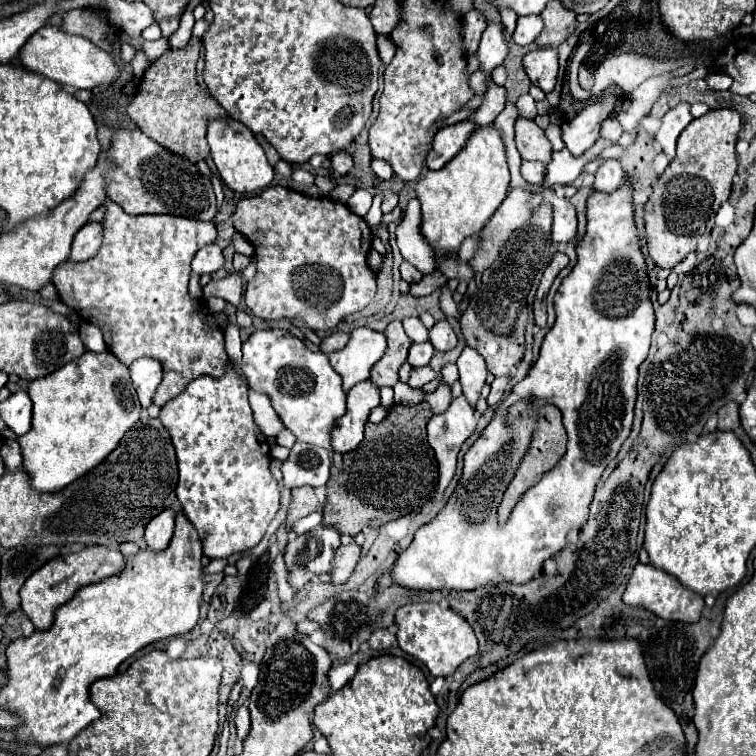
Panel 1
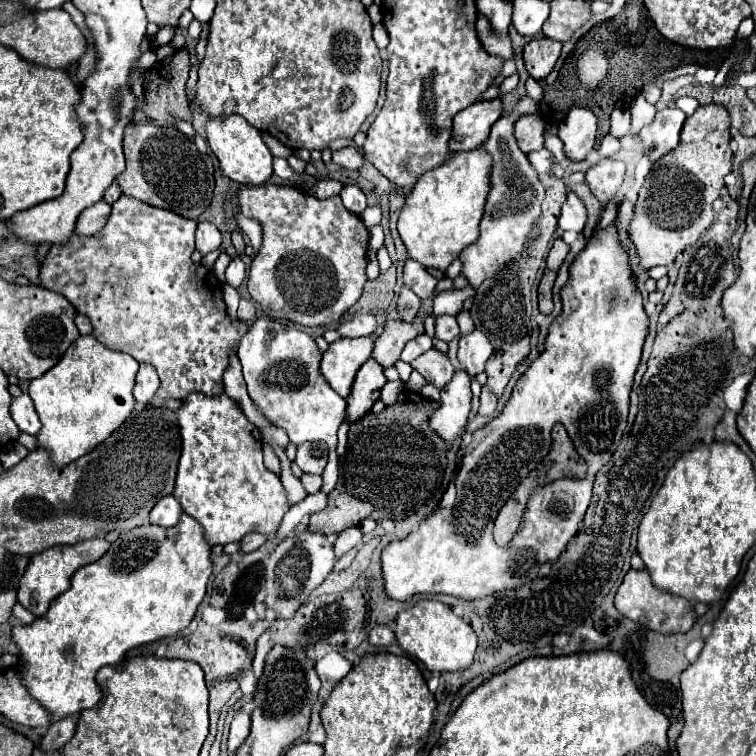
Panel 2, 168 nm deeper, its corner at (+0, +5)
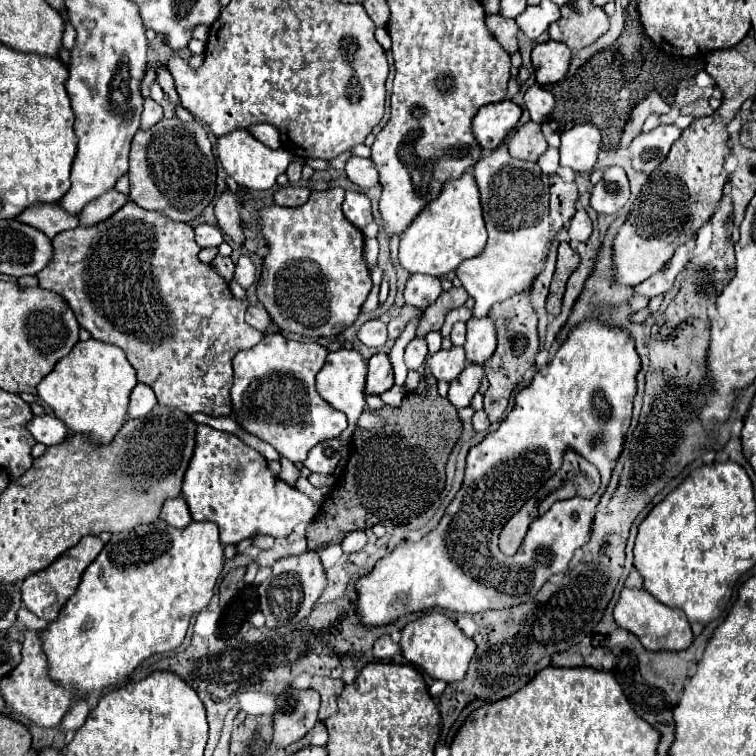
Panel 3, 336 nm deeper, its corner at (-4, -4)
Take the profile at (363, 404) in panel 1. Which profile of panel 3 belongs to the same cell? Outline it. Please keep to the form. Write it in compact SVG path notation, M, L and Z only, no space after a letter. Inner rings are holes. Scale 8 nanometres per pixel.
M375 354L367 362L367 384L365 384L365 394L379 396L387 392L393 386L393 370L389 364L387 354Z

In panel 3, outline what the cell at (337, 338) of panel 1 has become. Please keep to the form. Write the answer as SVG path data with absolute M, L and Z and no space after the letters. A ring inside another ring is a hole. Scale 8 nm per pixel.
M377 318L369 320L359 328L357 336L365 346L383 346L387 342L387 324Z

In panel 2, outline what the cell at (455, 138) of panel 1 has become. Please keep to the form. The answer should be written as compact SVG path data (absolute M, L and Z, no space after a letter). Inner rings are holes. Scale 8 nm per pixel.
M501 99L477 101L467 109L459 111L453 119L451 133L451 151L471 151L481 147L491 131L491 125L501 117L503 103Z

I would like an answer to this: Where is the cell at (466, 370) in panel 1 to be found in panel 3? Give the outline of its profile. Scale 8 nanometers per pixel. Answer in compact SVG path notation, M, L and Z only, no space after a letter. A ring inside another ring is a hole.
M489 316L477 320L471 318L467 322L467 340L465 340L465 354L471 364L483 366L491 354L495 352L495 324Z

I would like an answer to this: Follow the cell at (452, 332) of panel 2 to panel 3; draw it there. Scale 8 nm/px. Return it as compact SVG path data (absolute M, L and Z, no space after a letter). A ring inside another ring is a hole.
M465 322L453 324L453 330L451 330L449 338L451 338L453 346L463 346L463 342L465 342Z

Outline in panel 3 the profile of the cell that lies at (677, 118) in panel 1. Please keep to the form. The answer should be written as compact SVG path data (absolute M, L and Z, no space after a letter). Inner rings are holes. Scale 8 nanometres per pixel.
M661 124L647 134L641 134L631 142L633 166L651 174L669 154L671 146L679 140L681 128L675 124Z

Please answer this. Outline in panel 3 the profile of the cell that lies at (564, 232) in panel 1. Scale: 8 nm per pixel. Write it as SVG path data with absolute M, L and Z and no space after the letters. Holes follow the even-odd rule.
M579 208L575 212L575 216L569 222L569 236L571 240L579 240L579 242L587 242L591 236L591 218L587 216L587 212L583 208Z

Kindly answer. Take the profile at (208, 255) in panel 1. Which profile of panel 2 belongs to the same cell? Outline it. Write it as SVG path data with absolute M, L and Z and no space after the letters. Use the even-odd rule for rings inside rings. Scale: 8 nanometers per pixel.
M199 221L197 233L195 233L195 241L197 241L197 249L203 255L207 255L209 251L213 251L213 249L217 249L221 245L221 233L213 223Z

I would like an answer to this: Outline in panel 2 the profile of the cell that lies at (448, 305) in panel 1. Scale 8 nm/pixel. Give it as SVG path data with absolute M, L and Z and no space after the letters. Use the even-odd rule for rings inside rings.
M479 147L475 151L455 153L447 163L435 171L427 171L415 183L397 221L399 237L411 259L445 271L467 245L479 239L479 221L489 191L487 173L491 173L491 157Z

